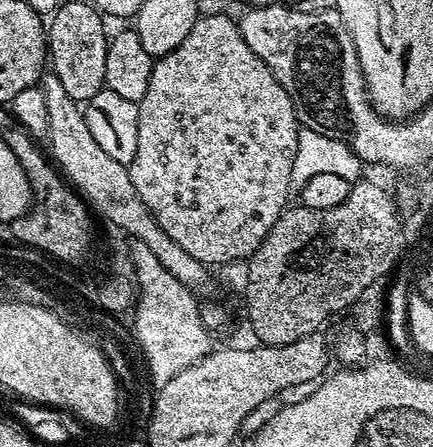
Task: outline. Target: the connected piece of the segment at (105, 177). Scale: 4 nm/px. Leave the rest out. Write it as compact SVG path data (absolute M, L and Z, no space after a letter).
M52 70L46 71L39 81L39 87L43 90L43 98L47 102L47 122L49 123L49 135L47 137L47 152L52 163L56 165L62 176L76 188L82 200L104 222L115 222L126 232L129 240L139 239L183 282L188 288L200 289L199 286L205 280L206 265L201 264L183 246L167 238L163 226L155 222L151 210L139 198L139 190L135 190L135 182L131 182L131 174L123 162L115 162L111 154L103 151L103 146L95 142L91 134L91 126L87 126L84 111L79 107L78 101L63 90L63 82Z

